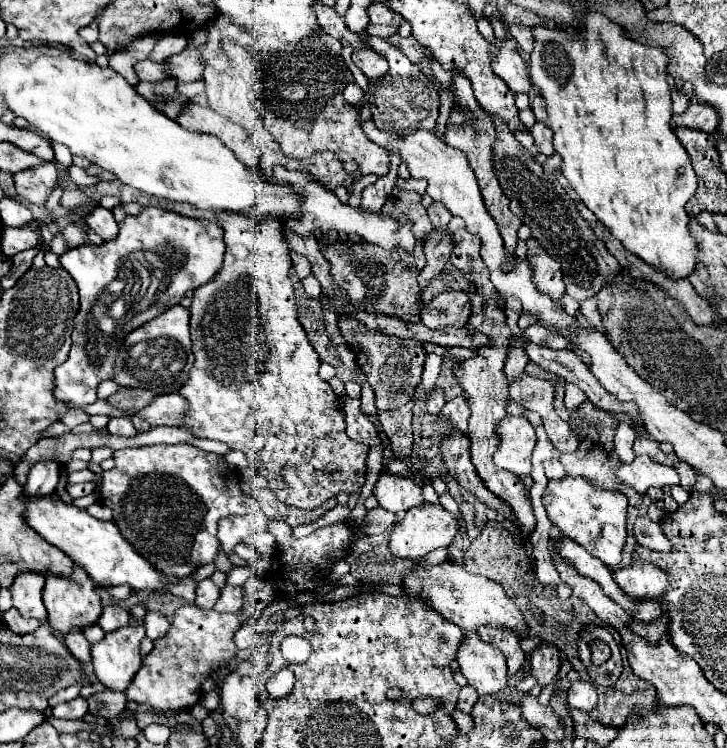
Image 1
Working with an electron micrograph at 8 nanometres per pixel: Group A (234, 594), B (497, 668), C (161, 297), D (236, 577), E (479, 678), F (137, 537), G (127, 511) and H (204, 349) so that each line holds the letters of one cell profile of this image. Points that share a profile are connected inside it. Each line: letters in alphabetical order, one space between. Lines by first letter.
A
B E
C
D
F G
H

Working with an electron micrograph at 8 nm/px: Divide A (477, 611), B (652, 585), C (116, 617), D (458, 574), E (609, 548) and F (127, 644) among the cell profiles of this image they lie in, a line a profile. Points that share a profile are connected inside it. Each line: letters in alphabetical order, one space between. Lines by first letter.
A D
B
C
E
F

